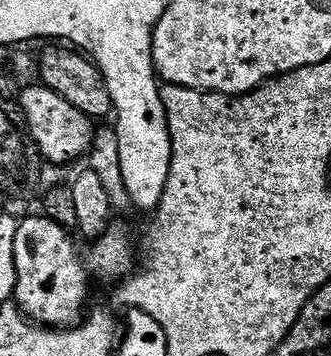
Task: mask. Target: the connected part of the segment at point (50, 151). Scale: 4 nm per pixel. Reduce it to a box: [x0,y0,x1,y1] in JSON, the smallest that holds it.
[16,84,95,167]

